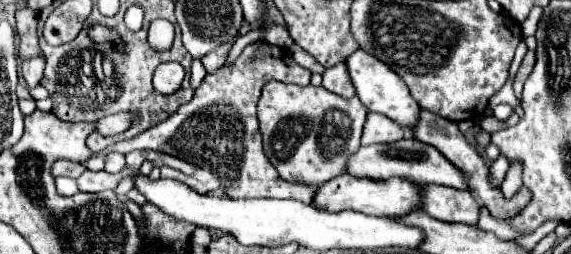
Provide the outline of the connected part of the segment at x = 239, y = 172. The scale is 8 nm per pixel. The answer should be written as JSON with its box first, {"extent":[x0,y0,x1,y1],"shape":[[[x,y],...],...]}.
{"extent":[84,42,318,204],"shape":[[[254,42],[244,48],[232,66],[222,66],[214,74],[206,74],[200,88],[194,92],[194,98],[180,106],[170,118],[154,128],[148,128],[132,140],[122,140],[102,150],[100,154],[88,158],[84,166],[100,172],[104,170],[104,156],[112,150],[128,154],[138,148],[150,148],[182,158],[190,164],[208,164],[208,168],[224,184],[224,190],[230,198],[294,198],[310,204],[318,186],[294,184],[278,176],[262,152],[262,136],[256,118],[256,104],[266,82],[278,80],[284,84],[306,86],[310,84],[310,76],[310,70],[296,64],[286,48]]]}

